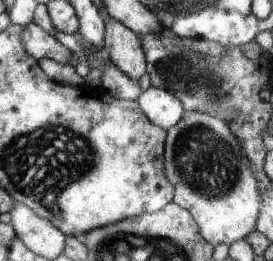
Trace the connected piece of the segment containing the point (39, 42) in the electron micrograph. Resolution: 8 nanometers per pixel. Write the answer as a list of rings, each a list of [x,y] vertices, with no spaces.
[[[33,21],[23,26],[23,44],[25,50],[38,60],[49,58],[59,64],[73,66],[71,59],[75,52],[63,46],[57,38],[49,35]]]

